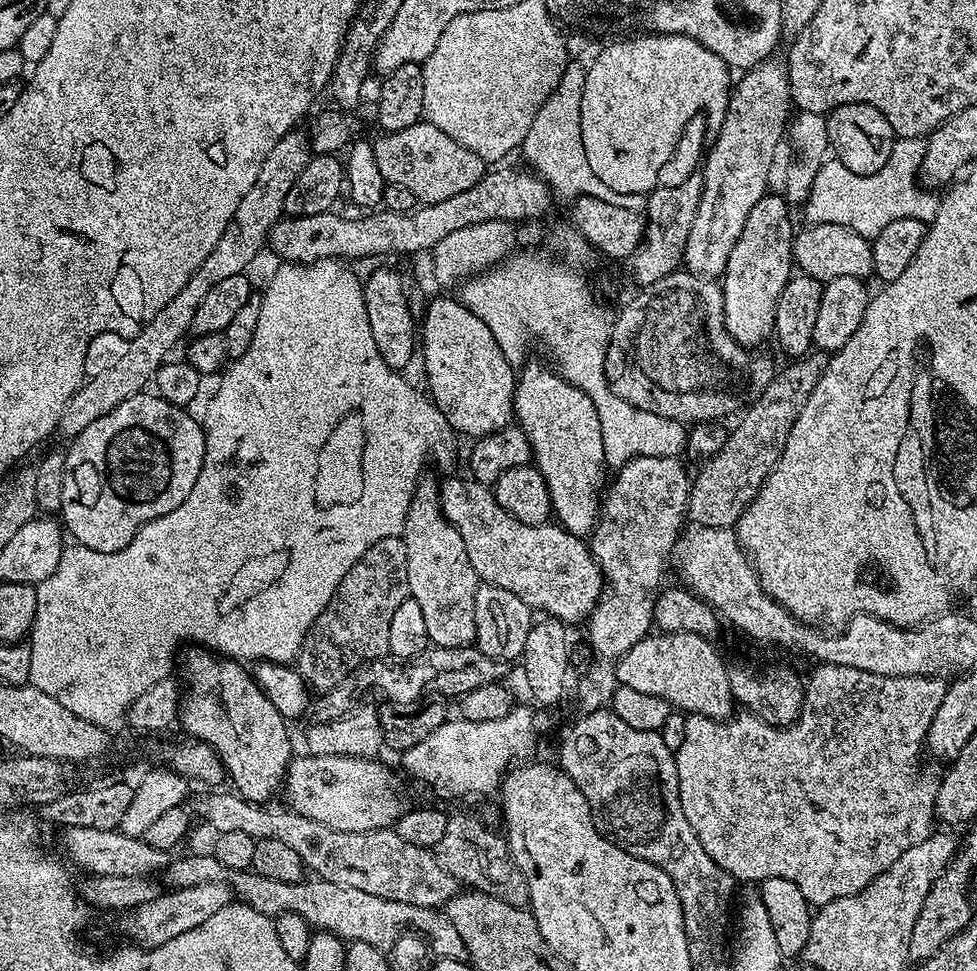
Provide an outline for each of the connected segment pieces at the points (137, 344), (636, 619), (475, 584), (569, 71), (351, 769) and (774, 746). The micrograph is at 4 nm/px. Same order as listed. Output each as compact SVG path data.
M300 130L287 132L275 145L270 154L266 154L266 162L262 162L262 170L258 170L258 178L254 178L254 186L250 186L246 198L238 202L238 210L234 210L234 218L222 230L222 238L218 238L218 246L210 250L206 262L194 270L190 282L158 310L158 314L136 336L120 336L117 332L100 332L88 344L88 364L90 375L78 390L66 402L66 410L58 425L59 435L71 438L82 434L90 422L110 414L118 402L126 402L134 394L145 391L150 381L173 354L172 347L185 339L186 333L194 322L194 310L198 310L198 302L210 294L210 289L218 286L226 278L241 275L252 264L252 259L269 243L273 226L282 219L286 193L294 186L294 178L302 174L310 159L310 144Z
M639 456L626 462L621 468L615 469L613 476L616 477L613 480L611 477L603 493L596 527L590 533L592 556L596 560L596 565L600 567L605 583L600 601L594 606L592 615L586 621L588 640L592 643L597 658L600 659L592 670L592 682L604 682L604 690L612 696L618 687L616 661L622 658L622 654L626 654L626 650L630 650L630 646L638 646L638 642L642 642L645 636L653 631L654 593L661 587L660 575L664 572L664 564L666 568L671 548L686 524L690 476L684 473L680 462L674 456L666 458Z
M435 479L417 483L403 528L408 594L422 610L429 641L438 648L469 647L476 638L474 594L482 581L466 558L462 536L440 510L440 486Z
M568 63L564 67L562 78L558 78L558 86L554 86L550 98L542 102L542 110L538 110L522 145L524 160L529 164L527 167L534 170L535 175L552 190L565 192L569 198L595 193L598 188L596 175L594 170L590 170L590 162L586 162L586 150L582 146L580 111L585 86L585 65Z
M297 755L288 765L282 785L283 795L288 795L287 807L314 822L322 822L322 826L343 832L373 832L379 828L392 828L400 813L405 811L406 803L400 797L399 778L380 762L376 758Z
M821 663L813 670L809 680L807 677L800 719L785 728L775 728L772 724L762 722L747 710L741 711L741 716L736 714L726 720L689 715L686 719L686 738L682 738L682 746L678 746L674 755L682 814L686 814L686 822L690 822L698 842L702 842L702 850L706 850L706 854L710 854L710 858L714 858L722 870L729 872L733 881L759 882L770 878L786 878L786 882L794 882L794 886L802 890L812 906L823 906L838 898L858 894L858 890L862 890L878 874L894 866L894 862L898 862L898 858L902 858L910 846L922 842L934 831L936 791L940 781L937 773L920 768L920 751L925 751L930 722L934 714L938 714L938 706L942 706L947 689L948 684L934 676L890 677L855 669L854 666Z

